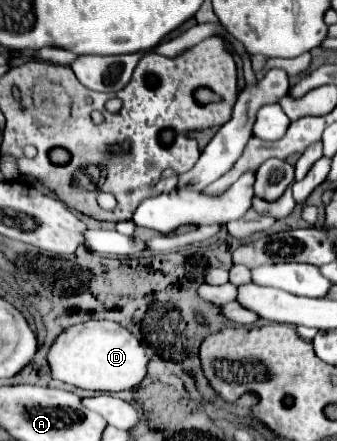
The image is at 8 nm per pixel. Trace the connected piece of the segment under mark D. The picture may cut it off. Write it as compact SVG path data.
M87 321L87 323L77 323L67 329L63 329L61 335L55 337L55 341L49 347L47 353L47 363L51 367L51 379L63 381L67 385L79 387L79 389L89 389L89 391L127 391L133 389L135 385L141 383L145 377L145 367L149 363L147 351L141 345L137 337L133 337L125 327L113 321Z

